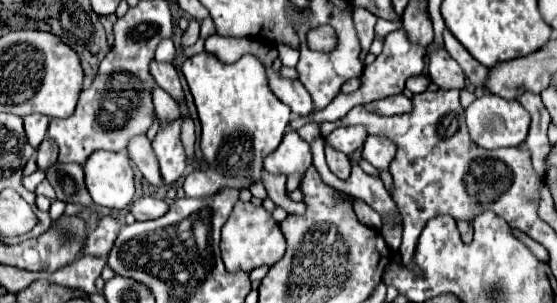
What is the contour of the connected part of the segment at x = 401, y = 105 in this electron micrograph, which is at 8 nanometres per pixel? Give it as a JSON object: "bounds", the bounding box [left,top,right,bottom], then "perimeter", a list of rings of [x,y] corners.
{"bounds":[367,94,413,116],"perimeter":[[[397,94],[397,96],[383,98],[383,100],[375,100],[375,102],[367,104],[367,108],[373,112],[379,112],[383,116],[395,116],[395,114],[407,114],[409,110],[413,110],[413,102],[407,96]]]}

